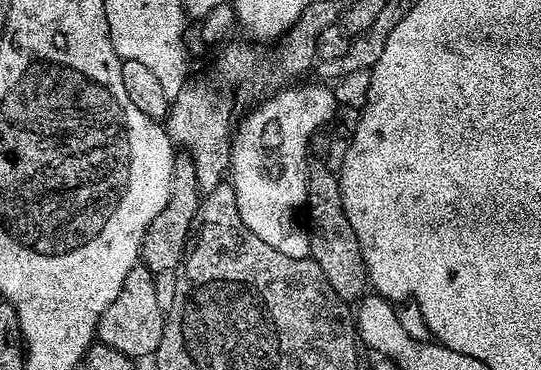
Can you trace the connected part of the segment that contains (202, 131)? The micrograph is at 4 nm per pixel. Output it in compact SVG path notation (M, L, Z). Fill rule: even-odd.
M247 38L226 41L217 51L218 58L211 64L209 78L194 75L186 79L183 88L173 101L164 120L165 131L173 144L194 159L196 178L202 193L215 190L224 183L230 171L232 156L233 108L235 92L246 76L257 77L263 70L260 48ZM183 147L183 148L181 148Z

